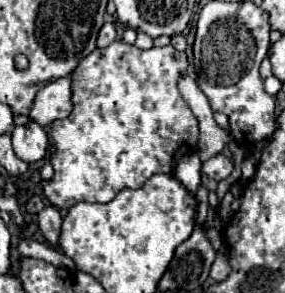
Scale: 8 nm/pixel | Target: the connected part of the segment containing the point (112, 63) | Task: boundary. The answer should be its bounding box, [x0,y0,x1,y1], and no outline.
[41,40,198,208]

